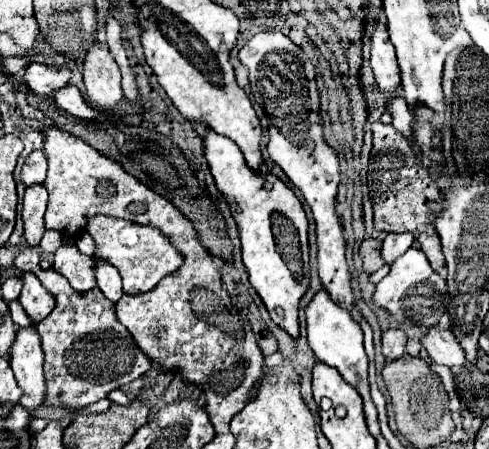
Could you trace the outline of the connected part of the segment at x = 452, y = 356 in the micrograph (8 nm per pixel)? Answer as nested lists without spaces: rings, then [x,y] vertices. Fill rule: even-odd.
[[[431,326],[421,336],[421,344],[425,346],[429,358],[435,364],[445,364],[453,370],[467,366],[463,360],[463,350],[461,350],[459,342],[455,340],[455,336],[449,334],[449,330],[443,330],[439,326]]]

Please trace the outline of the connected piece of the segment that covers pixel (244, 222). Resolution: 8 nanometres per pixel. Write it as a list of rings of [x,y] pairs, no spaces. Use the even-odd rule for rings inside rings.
[[[207,130],[205,138],[205,158],[211,166],[211,174],[217,182],[217,188],[227,196],[227,202],[231,206],[231,212],[237,220],[239,226],[239,236],[241,236],[241,244],[243,244],[243,262],[245,268],[249,272],[249,280],[251,286],[257,290],[257,294],[261,296],[271,320],[281,326],[291,338],[299,338],[299,302],[303,298],[303,294],[307,292],[307,280],[297,278],[291,274],[289,266],[283,262],[281,254],[275,248],[275,238],[273,238],[273,214],[283,214],[295,228],[301,240],[301,252],[303,252],[303,262],[309,260],[309,246],[307,246],[307,216],[305,210],[301,206],[301,202],[297,200],[297,196],[293,194],[291,188],[287,188],[279,178],[275,178],[273,174],[255,174],[251,168],[247,168],[247,162],[241,154],[241,150],[237,150],[237,146],[221,136],[215,134],[213,130]]]

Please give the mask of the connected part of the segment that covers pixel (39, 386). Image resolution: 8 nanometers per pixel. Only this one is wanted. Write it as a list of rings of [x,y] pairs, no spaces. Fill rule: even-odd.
[[[33,328],[17,332],[15,344],[11,348],[11,368],[23,390],[19,404],[33,416],[41,404],[45,404],[45,376],[43,376],[43,350],[41,336]]]

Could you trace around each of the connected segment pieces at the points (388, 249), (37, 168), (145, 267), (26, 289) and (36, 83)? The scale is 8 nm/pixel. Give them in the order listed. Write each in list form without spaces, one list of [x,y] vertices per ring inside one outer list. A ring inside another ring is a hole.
[[[409,232],[403,234],[387,234],[383,240],[383,250],[381,256],[385,258],[387,264],[393,264],[401,254],[405,254],[405,250],[409,250],[413,246],[415,238]]]
[[[33,150],[27,156],[27,162],[21,170],[21,180],[25,182],[25,186],[33,186],[33,184],[43,184],[45,174],[47,174],[47,158],[45,158],[45,150]]]
[[[97,214],[87,222],[85,232],[89,232],[95,238],[101,256],[113,262],[113,266],[121,272],[125,294],[149,292],[161,278],[173,274],[183,264],[183,256],[171,244],[171,240],[151,226],[141,226],[129,220]]]
[[[25,272],[21,274],[21,280],[23,292],[19,296],[19,302],[31,322],[41,322],[43,318],[47,318],[49,310],[53,310],[53,296],[49,294],[49,290],[45,290],[45,286],[41,286],[41,280],[35,274]]]
[[[33,62],[33,64],[27,66],[27,70],[23,74],[23,80],[29,84],[31,92],[35,92],[35,94],[51,94],[53,90],[59,90],[65,84],[69,84],[71,70],[65,68],[65,66],[55,68],[55,66]]]

